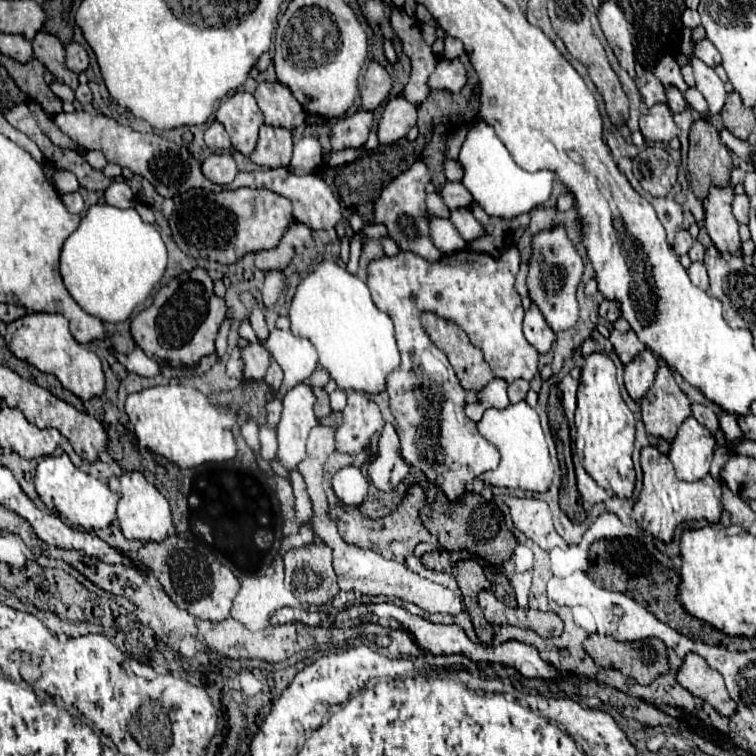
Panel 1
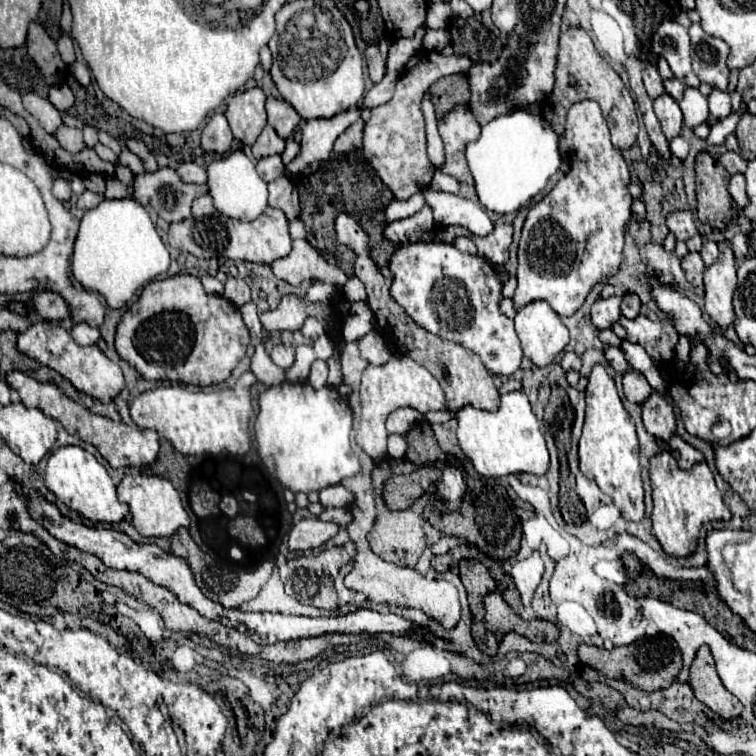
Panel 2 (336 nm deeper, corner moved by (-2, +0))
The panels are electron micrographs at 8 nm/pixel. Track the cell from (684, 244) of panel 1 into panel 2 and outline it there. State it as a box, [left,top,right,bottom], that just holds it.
[666,211,698,241]

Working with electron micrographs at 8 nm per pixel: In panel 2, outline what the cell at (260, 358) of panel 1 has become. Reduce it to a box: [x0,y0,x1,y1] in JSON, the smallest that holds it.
[270,345,294,369]

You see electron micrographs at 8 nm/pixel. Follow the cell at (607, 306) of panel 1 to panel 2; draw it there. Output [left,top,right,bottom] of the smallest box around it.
[622,293,640,319]

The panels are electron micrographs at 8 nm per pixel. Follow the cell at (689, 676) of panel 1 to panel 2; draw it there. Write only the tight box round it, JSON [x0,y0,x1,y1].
[688,645,742,719]

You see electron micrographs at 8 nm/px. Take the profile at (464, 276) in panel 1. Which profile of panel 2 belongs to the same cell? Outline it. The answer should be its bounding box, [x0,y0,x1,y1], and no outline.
[388,241,524,377]

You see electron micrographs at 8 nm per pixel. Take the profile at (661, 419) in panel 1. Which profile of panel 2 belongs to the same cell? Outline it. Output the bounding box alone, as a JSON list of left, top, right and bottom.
[642,393,676,441]

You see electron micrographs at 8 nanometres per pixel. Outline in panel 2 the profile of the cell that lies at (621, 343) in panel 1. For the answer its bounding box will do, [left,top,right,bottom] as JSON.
[604,347,628,373]

